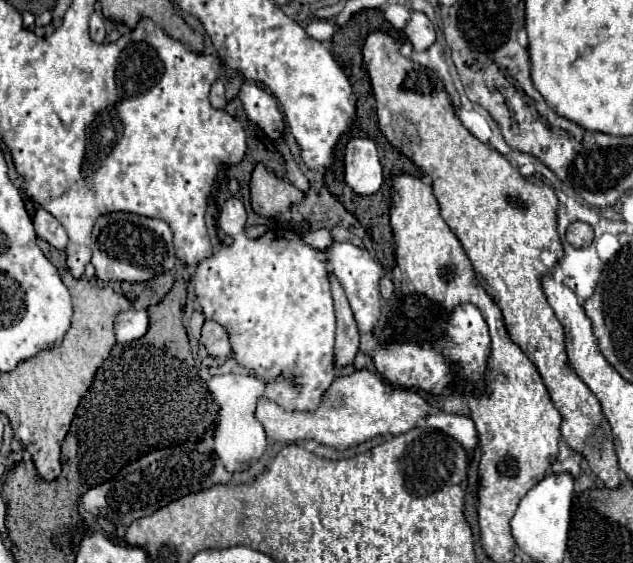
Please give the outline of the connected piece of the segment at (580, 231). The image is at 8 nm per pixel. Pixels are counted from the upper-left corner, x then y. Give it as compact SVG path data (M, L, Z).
M573 222L567 228L567 242L573 248L587 248L593 242L593 228L585 222Z

